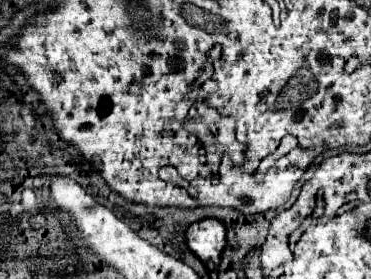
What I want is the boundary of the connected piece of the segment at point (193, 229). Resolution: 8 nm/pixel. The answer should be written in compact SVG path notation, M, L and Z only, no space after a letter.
M203 219L193 223L187 229L187 245L203 263L207 261L217 263L221 257L221 251L227 245L227 231L223 221Z

